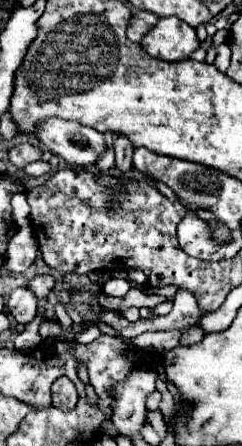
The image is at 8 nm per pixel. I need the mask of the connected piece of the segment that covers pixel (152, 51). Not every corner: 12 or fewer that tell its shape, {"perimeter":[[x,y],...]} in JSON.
{"perimeter":[[160,18],[140,44],[152,58],[178,62],[200,46],[192,26]]}

